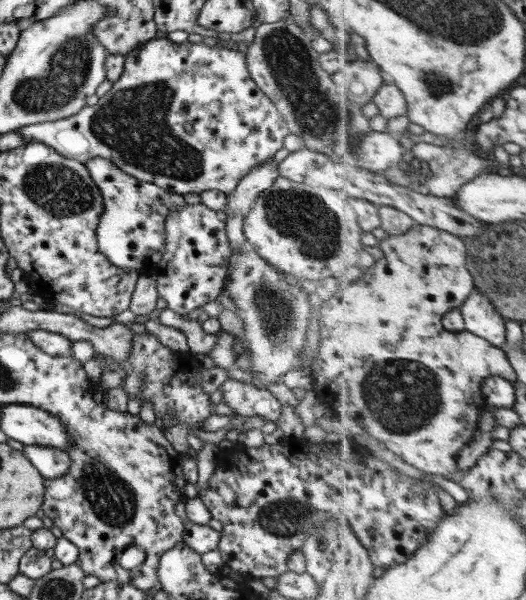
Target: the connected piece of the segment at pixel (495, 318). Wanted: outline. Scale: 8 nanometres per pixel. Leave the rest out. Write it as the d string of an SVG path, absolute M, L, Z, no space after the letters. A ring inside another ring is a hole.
M474 291L461 311L465 319L466 331L476 333L477 336L483 337L498 347L506 348L506 341L508 341L506 321L508 319L499 312L499 309L492 302L492 298L484 293L484 291Z

